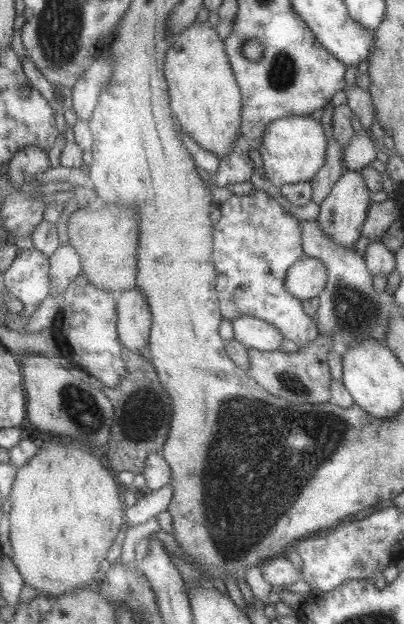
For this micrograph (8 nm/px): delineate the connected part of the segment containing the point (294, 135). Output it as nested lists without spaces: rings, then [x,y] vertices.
[[[292,115],[279,118],[265,128],[258,151],[263,161],[261,172],[269,184],[280,188],[284,184],[307,182],[325,162],[325,134],[320,122],[315,122],[310,116]]]

